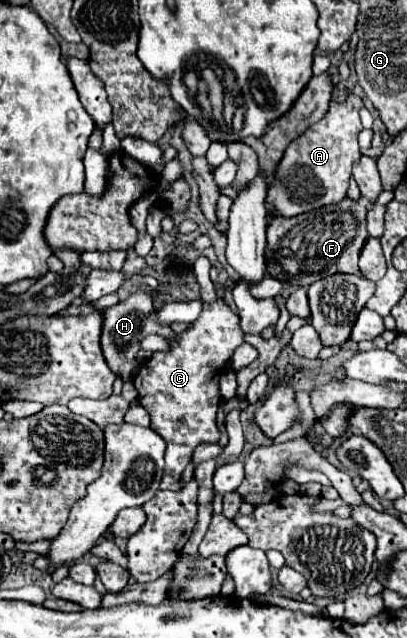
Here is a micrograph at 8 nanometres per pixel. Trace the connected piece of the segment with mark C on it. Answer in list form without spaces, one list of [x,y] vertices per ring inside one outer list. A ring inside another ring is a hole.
[[[224,299],[210,305],[204,303],[204,309],[192,323],[192,329],[170,341],[168,353],[154,353],[150,361],[142,363],[134,377],[140,403],[150,413],[150,427],[168,443],[160,489],[182,489],[182,473],[192,459],[194,447],[200,443],[218,443],[220,439],[220,431],[216,427],[216,413],[222,399],[218,391],[218,377],[222,375],[222,367],[226,367],[232,359],[234,349],[244,343],[244,333],[238,323],[240,319],[224,303]]]

